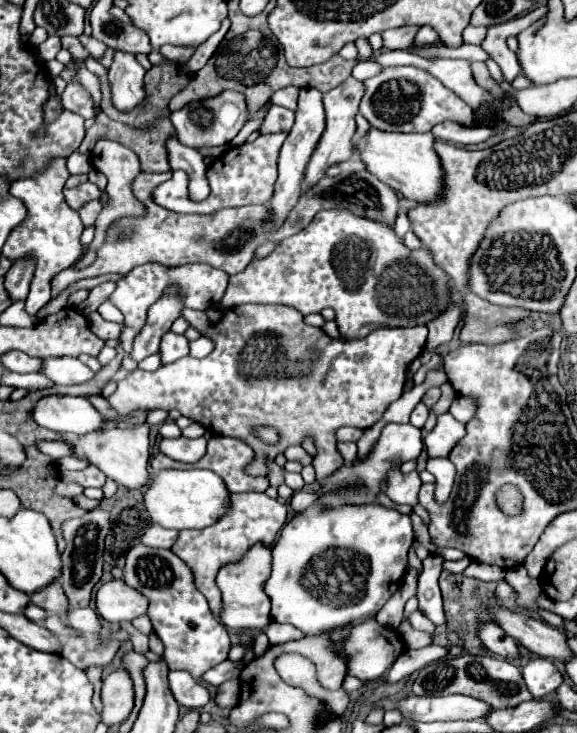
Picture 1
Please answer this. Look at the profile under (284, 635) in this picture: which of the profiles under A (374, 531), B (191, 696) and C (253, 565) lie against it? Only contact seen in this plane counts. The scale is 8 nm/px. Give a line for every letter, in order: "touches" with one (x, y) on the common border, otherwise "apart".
A: touches (291, 625)
B: apart
C: touches (267, 638)

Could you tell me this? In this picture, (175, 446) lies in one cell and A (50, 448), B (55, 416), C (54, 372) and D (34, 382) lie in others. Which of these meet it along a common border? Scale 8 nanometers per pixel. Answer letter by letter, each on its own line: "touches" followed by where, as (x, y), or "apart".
A: apart
B: apart
C: apart
D: apart

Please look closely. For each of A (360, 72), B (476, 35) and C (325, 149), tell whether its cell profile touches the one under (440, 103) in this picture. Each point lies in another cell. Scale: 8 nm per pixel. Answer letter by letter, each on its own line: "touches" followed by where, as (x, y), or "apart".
A: touches (374, 75)
B: apart
C: touches (362, 97)

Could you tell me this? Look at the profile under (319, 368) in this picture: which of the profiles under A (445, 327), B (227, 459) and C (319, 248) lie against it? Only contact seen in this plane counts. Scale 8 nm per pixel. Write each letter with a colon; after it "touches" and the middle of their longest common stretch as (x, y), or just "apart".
A: touches (426, 336)
B: touches (252, 450)
C: touches (267, 303)

